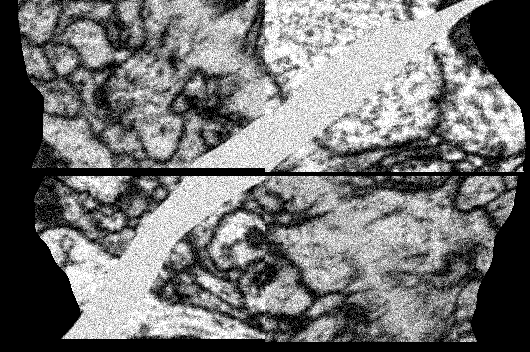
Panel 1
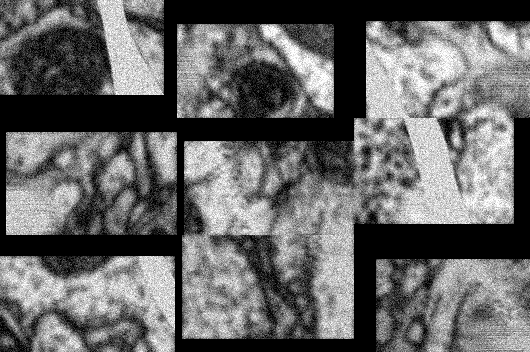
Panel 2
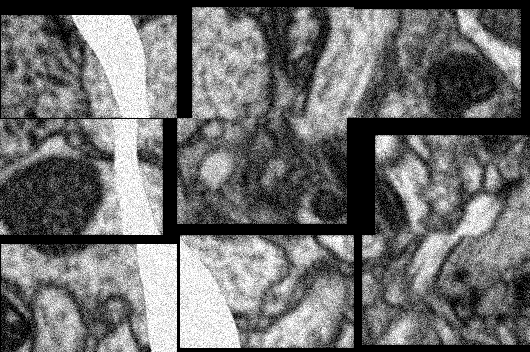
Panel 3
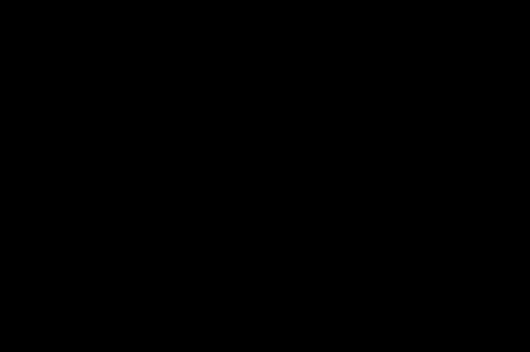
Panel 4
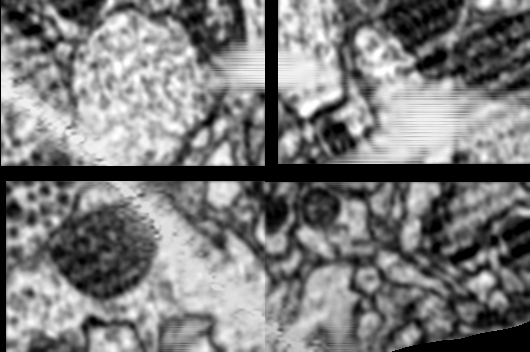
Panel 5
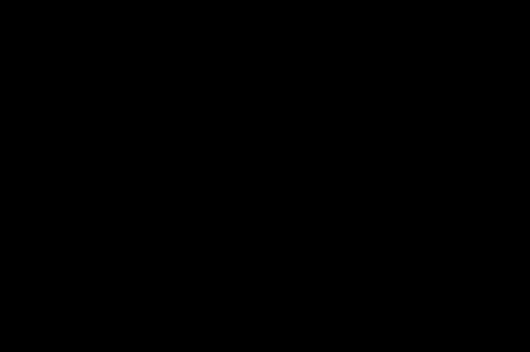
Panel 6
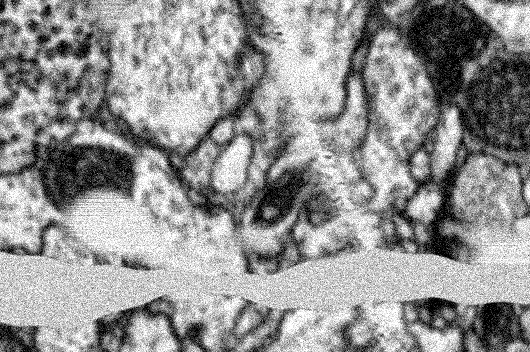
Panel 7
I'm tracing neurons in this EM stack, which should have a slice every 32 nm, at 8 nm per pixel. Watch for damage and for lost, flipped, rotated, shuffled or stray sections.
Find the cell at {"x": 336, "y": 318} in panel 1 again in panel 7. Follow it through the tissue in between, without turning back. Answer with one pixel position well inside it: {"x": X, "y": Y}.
{"x": 419, "y": 166}

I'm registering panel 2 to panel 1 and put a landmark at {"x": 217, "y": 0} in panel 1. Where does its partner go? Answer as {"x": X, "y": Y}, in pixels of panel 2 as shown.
{"x": 93, "y": 74}

